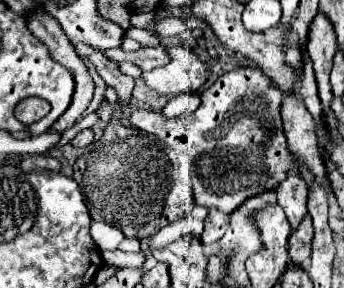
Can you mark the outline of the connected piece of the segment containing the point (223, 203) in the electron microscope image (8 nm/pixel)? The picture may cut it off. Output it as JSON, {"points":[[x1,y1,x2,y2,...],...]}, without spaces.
{"points":[[240,67,234,71,224,73,214,85,210,85,200,95,202,103,194,113,182,113,180,117,166,119,160,109,136,109,128,121,142,131,152,131,158,139,166,141,178,153,190,157,192,165,196,167,196,175,204,179,204,207,216,207,224,213,238,209,246,199,260,195,264,191,276,191,278,183,286,179,286,171,290,171,290,163,298,163,294,155,290,155,282,119,280,119,280,103,282,91,274,89,274,83,262,75,262,71,252,67]]}

